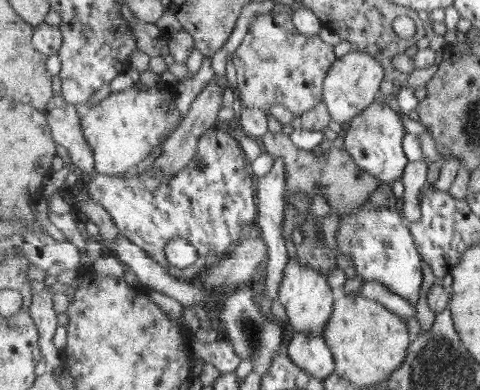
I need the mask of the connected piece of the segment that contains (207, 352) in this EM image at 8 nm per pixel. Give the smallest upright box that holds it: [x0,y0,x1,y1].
[192,335,242,372]

